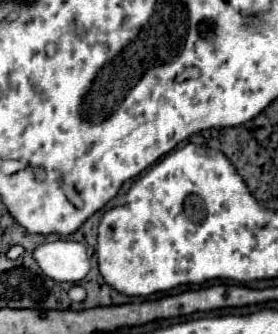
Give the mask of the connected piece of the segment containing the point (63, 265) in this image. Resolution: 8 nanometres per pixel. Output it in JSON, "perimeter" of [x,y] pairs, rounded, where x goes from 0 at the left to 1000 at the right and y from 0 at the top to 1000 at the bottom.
{"perimeter":[[[263,719],[155,731],[119,754],[119,766],[155,802],[155,820],[201,844],[277,847],[327,805],[313,743]]]}

